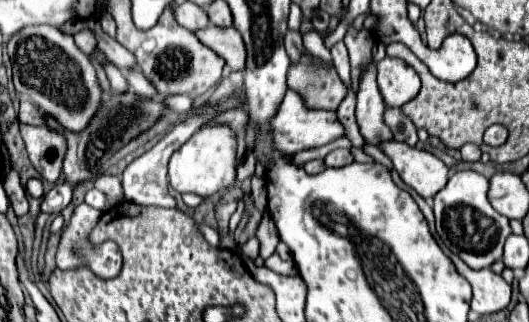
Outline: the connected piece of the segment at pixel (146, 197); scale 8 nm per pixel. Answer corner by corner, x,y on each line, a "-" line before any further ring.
206,108
202,110
198,116
186,120
184,124
178,124
172,132
168,132
154,148
150,148
148,152
144,152
140,158
136,158
134,162
130,162
122,174
122,186
124,186
124,194
126,198
130,198
132,202
138,202
138,204
146,204
146,206
162,206
162,208
176,208
176,200
168,194
168,178
166,178
166,172
168,172
168,160
170,156
202,126
206,124
218,110
214,108

